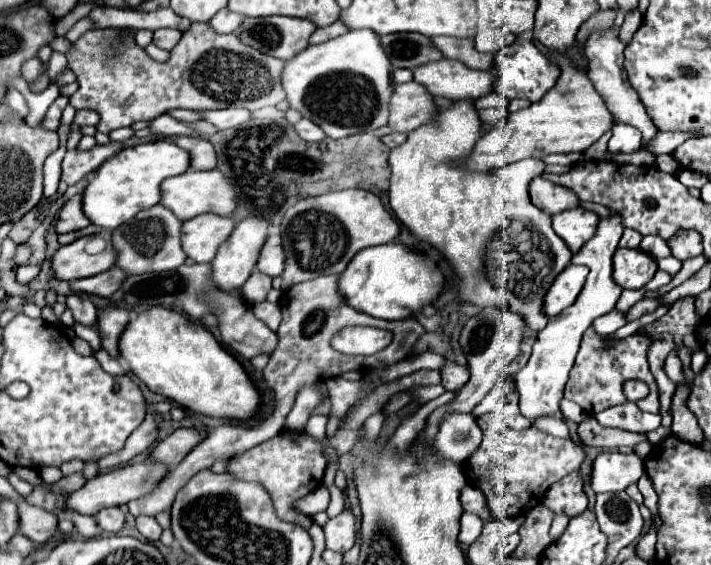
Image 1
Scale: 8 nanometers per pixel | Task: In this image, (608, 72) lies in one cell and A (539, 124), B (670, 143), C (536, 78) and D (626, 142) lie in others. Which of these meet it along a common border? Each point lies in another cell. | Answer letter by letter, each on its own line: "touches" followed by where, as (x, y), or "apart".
A: touches (601, 96)
B: touches (652, 138)
C: apart
D: touches (634, 127)

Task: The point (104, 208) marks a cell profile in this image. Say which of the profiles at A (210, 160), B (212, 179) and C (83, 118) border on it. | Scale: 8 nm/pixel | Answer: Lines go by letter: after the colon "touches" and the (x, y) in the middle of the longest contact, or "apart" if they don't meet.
A: touches (184, 149)
B: touches (169, 177)
C: apart

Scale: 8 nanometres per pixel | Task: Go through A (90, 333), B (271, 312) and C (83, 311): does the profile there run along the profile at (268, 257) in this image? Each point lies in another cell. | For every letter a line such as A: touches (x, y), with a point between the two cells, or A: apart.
A: apart
B: apart
C: apart

